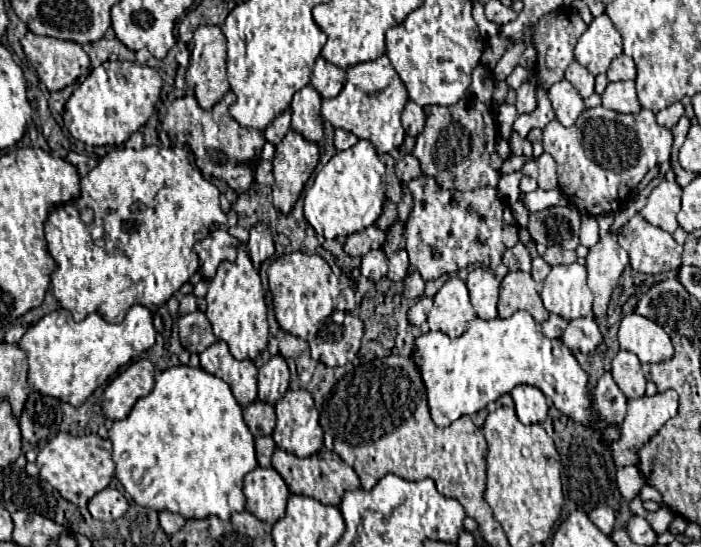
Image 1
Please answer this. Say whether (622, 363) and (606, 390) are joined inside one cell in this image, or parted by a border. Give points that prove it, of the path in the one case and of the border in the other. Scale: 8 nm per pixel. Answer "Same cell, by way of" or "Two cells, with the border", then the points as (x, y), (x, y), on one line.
Two cells, with the border (610, 371), (610, 375), (613, 377), (614, 383), (617, 384), (619, 390), (623, 392), (625, 398), (628, 401)

